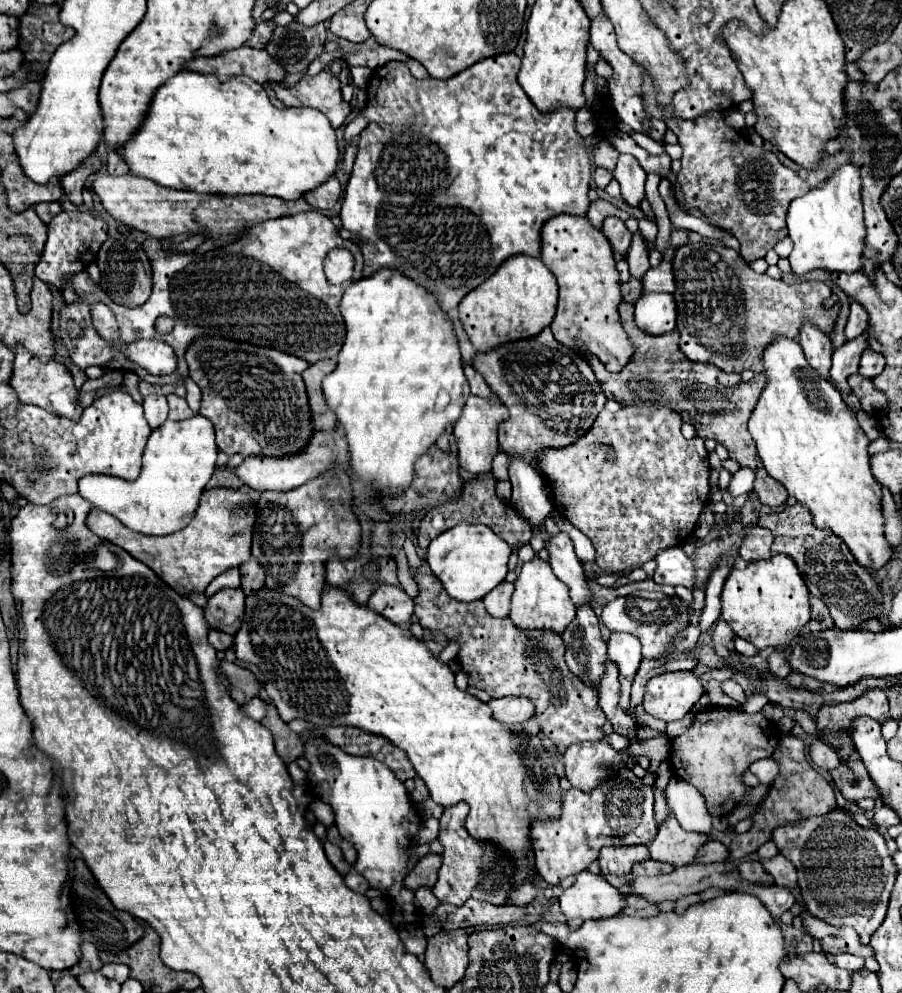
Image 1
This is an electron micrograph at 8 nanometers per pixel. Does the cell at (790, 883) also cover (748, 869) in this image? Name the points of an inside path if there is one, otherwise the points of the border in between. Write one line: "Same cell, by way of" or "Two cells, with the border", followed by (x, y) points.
Two cells, with the border (759, 861), (762, 864), (764, 871), (766, 871), (767, 874), (770, 874), (774, 878), (775, 884)

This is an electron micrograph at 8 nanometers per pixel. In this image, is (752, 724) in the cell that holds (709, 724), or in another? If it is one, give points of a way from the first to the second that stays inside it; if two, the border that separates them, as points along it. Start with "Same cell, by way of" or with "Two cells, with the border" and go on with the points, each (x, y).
Same cell, by way of (731, 727)

